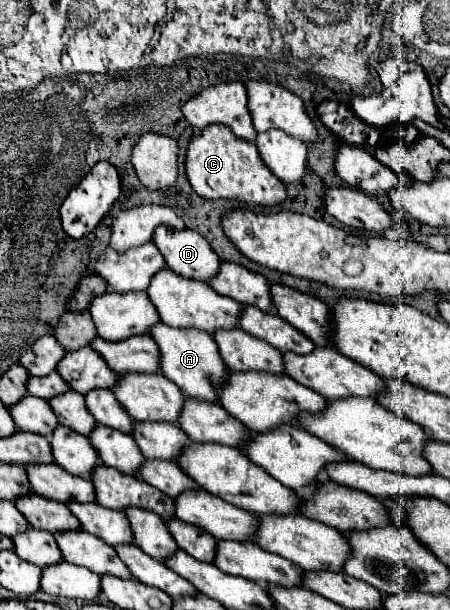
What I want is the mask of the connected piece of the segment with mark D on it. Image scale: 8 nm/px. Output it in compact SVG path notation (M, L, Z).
M161 225L155 229L153 243L165 257L167 267L181 277L209 283L219 273L219 255L197 231L175 231L173 227Z

